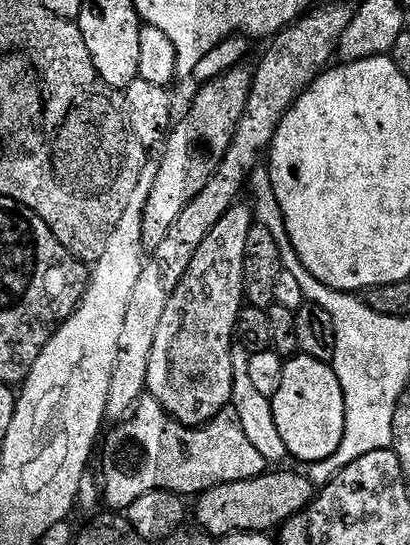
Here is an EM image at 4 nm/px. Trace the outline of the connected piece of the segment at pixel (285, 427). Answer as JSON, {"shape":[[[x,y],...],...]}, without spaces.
{"shape":[[[302,355],[286,358],[281,387],[270,399],[273,423],[277,423],[277,431],[281,431],[281,439],[292,458],[306,463],[324,461],[341,447],[345,435],[345,395],[328,362]]]}

